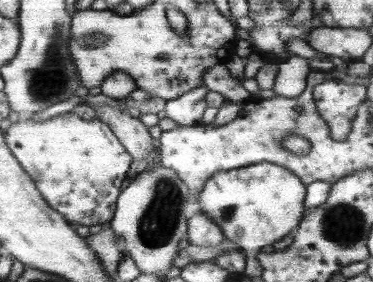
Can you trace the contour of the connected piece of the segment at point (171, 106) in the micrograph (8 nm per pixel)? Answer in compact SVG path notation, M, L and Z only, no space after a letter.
M205 85L194 88L194 91L186 92L185 95L166 102L162 112L166 117L172 118L180 126L195 126L199 124L207 103L204 101L210 89Z

